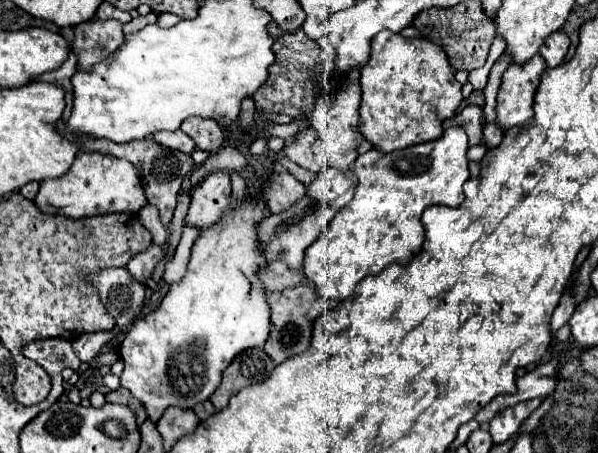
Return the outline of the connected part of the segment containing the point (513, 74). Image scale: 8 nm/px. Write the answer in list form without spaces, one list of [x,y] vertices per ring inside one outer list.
[[[537,55],[523,67],[509,67],[503,73],[503,81],[497,93],[497,125],[499,129],[511,129],[523,125],[533,115],[533,97],[539,85],[539,75],[547,69],[543,57]]]

